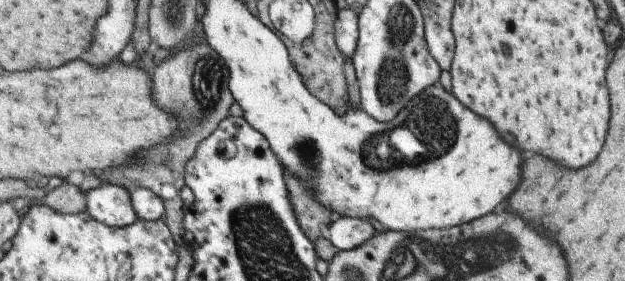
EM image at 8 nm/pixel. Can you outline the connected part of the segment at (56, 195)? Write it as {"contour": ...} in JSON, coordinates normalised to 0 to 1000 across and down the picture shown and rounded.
{"contour":[[[101,648],[70,701],[70,726],[99,758],[134,758],[141,747],[139,683],[123,655]]]}

